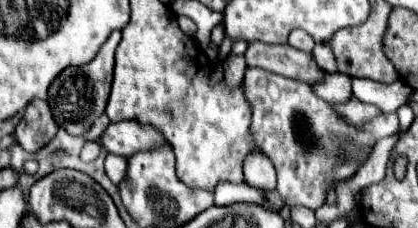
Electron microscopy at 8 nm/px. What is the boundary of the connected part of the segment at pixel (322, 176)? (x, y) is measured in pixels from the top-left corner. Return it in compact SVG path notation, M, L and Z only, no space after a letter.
M249 67L243 83L245 95L253 107L251 131L261 151L277 169L277 193L285 207L303 205L311 211L319 209L333 183L347 181L359 171L367 161L373 143L399 133L397 113L381 113L365 125L355 127L305 83L283 79L271 71Z

